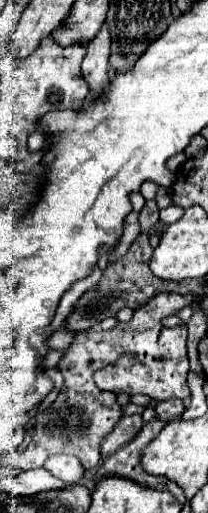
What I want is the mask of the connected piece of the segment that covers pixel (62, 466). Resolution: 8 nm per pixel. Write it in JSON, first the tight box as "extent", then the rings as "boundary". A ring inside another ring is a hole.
{"extent":[45,455,85,485],"boundary":[[[55,455],[47,461],[45,469],[61,479],[63,483],[67,485],[73,485],[73,483],[81,483],[81,479],[85,477],[85,469],[83,465],[79,465],[79,459],[77,457],[67,457],[67,455]]]}

